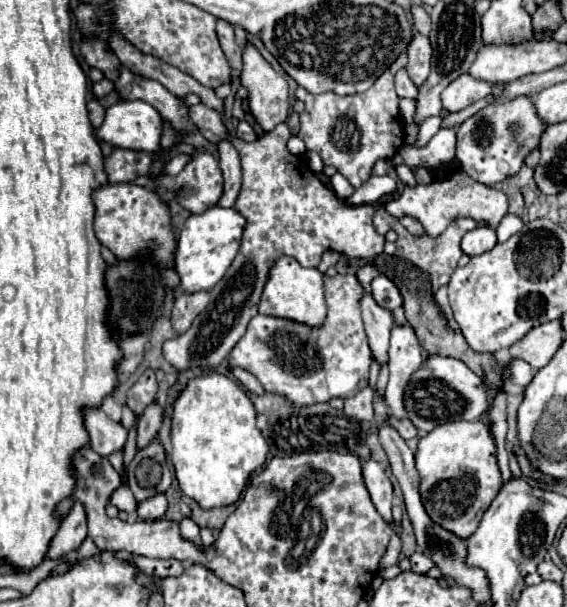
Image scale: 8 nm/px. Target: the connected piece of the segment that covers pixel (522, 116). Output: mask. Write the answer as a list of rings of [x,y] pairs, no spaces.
[[[518,96],[502,104],[488,104],[458,126],[456,162],[468,176],[492,186],[518,174],[526,156],[538,148],[542,130],[546,130],[546,124],[538,118],[530,96]]]

